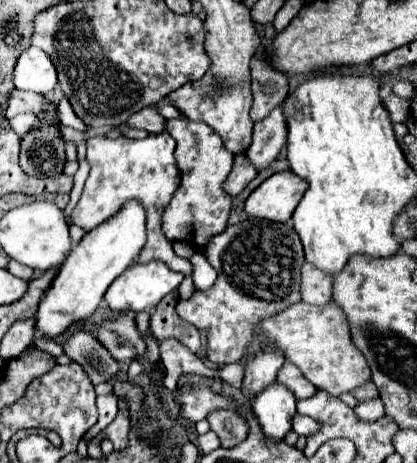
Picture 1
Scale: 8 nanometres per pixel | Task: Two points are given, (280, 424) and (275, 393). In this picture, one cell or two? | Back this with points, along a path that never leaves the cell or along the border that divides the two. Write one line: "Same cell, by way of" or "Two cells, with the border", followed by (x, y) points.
Same cell, by way of (275, 409)

